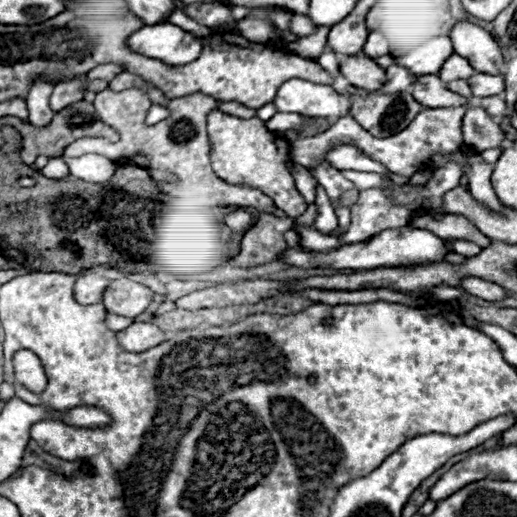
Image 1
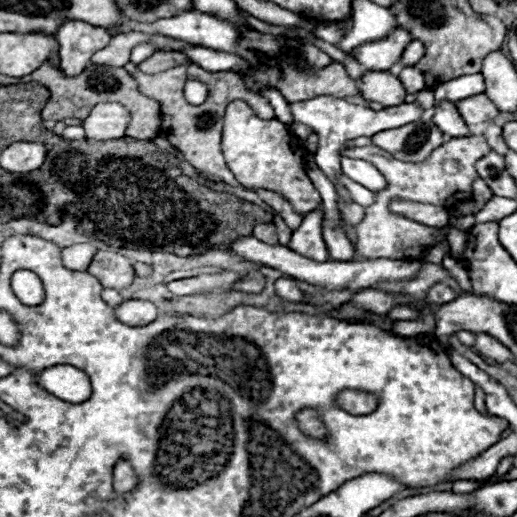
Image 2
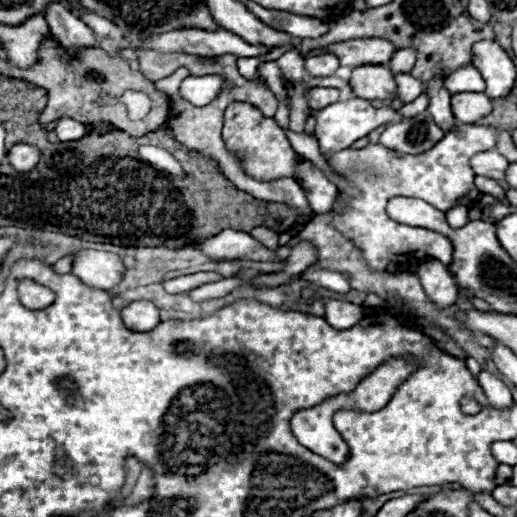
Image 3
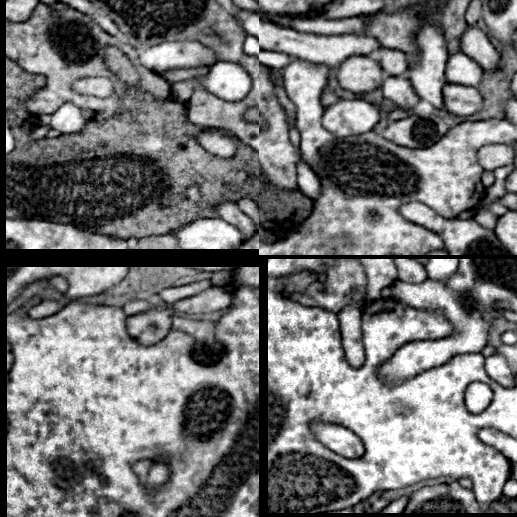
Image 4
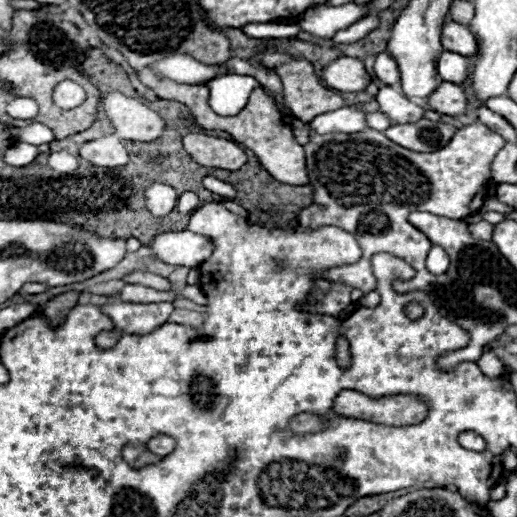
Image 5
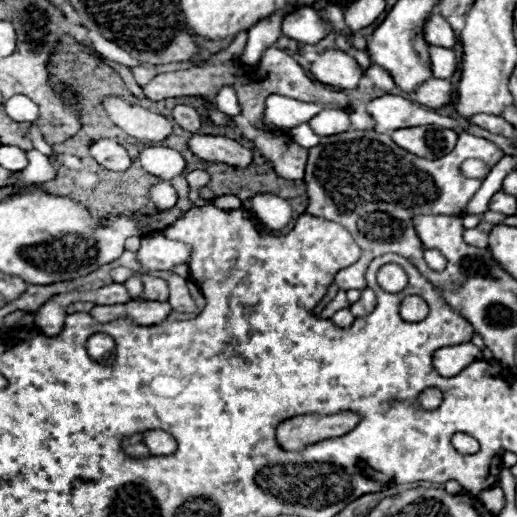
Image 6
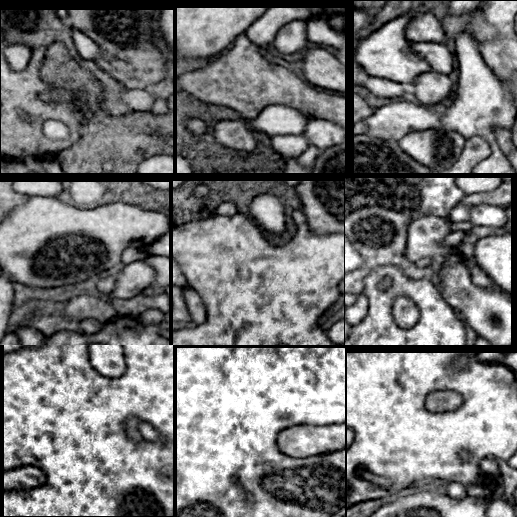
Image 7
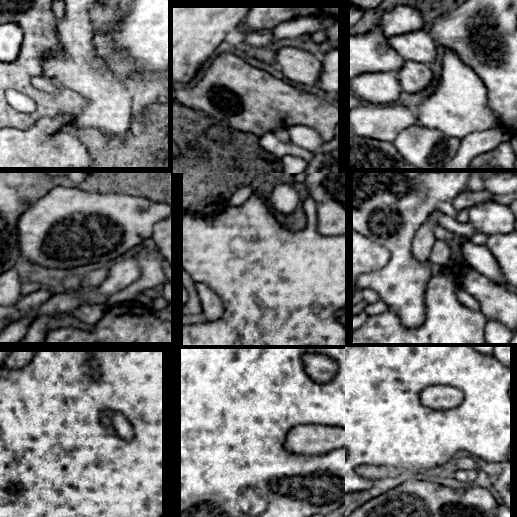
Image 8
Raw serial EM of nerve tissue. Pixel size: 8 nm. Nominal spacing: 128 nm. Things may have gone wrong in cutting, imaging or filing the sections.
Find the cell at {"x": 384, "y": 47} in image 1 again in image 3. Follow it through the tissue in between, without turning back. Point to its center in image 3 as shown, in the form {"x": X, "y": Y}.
{"x": 409, "y": 88}

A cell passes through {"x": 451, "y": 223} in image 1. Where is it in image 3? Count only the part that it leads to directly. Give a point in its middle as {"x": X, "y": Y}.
{"x": 457, "y": 218}

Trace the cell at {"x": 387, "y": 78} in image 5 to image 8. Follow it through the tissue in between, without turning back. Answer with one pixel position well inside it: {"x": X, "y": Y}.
{"x": 378, "y": 87}

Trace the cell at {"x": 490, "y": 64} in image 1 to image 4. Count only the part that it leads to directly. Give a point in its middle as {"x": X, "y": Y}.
{"x": 475, "y": 43}

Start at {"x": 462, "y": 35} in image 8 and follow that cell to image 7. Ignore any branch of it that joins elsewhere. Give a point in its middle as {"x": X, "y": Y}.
{"x": 495, "y": 28}

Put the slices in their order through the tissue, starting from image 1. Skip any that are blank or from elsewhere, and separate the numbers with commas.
1, 2, 3, 4, 5, 6, 7, 8

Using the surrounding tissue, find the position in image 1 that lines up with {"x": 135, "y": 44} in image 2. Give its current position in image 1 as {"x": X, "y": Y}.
{"x": 95, "y": 72}

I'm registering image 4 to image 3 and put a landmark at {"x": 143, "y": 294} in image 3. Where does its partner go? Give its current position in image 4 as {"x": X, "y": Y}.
{"x": 149, "y": 302}

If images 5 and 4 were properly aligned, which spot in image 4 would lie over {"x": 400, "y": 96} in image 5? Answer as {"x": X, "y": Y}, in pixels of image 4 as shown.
{"x": 400, "y": 92}

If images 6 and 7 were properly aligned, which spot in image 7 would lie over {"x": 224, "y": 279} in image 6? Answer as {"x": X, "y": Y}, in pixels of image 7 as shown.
{"x": 223, "y": 287}

